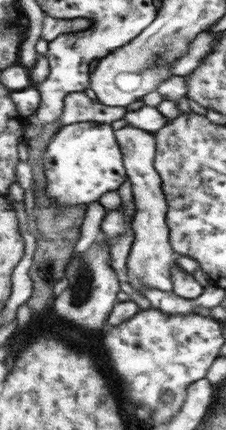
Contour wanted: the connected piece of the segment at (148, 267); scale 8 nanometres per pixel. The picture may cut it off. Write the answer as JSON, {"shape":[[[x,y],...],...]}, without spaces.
{"shape":[[[127,125],[116,131],[116,139],[120,143],[121,150],[124,151],[124,164],[128,171],[136,206],[136,214],[132,221],[135,238],[127,258],[129,283],[141,295],[144,295],[145,288],[173,292],[171,264],[177,261],[178,256],[170,242],[170,227],[166,220],[168,201],[162,188],[162,178],[155,167],[156,134]]]}

